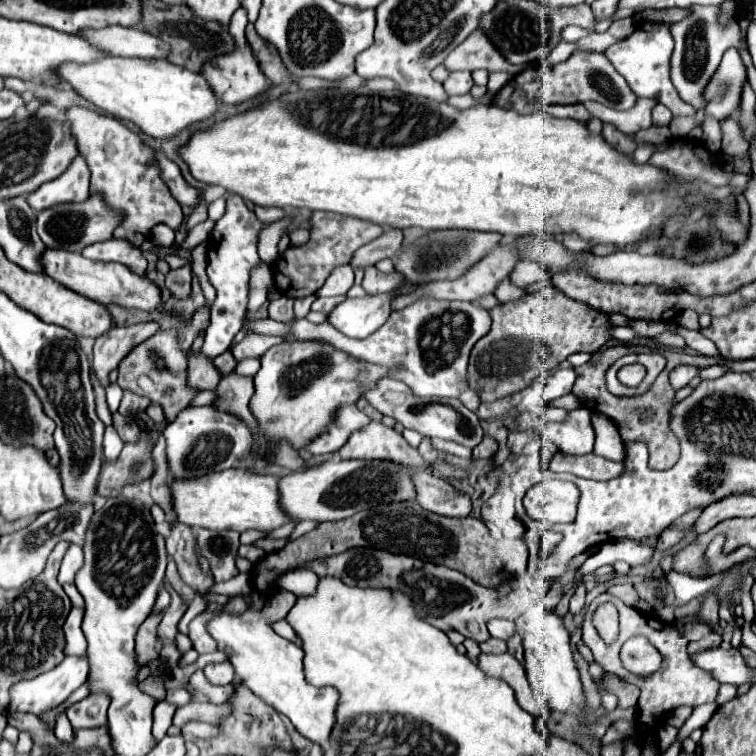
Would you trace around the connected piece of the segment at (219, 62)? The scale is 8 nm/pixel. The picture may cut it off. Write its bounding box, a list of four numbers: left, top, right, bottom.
[201,7,269,105]

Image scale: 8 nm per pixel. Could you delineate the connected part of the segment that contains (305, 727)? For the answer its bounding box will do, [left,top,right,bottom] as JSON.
[207,589,339,749]

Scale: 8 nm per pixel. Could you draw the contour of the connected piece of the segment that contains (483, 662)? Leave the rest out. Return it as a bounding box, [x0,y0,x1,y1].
[477,653,551,724]

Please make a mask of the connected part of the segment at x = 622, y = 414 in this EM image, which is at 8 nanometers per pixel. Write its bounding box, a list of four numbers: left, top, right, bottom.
[573,345,679,469]

